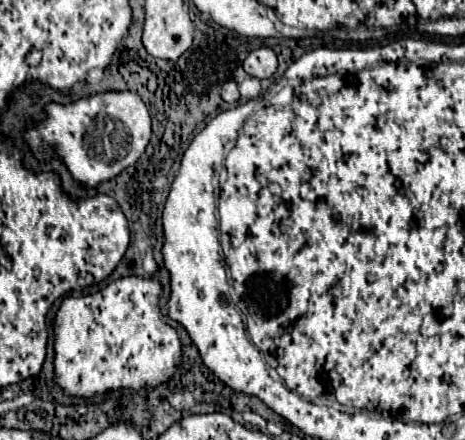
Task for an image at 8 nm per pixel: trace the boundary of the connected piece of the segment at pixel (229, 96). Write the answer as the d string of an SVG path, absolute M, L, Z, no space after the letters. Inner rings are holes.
M233 81L225 83L225 85L223 85L223 93L221 93L221 97L223 97L223 101L235 105L235 103L239 101L239 89L237 89L237 83L233 83Z

